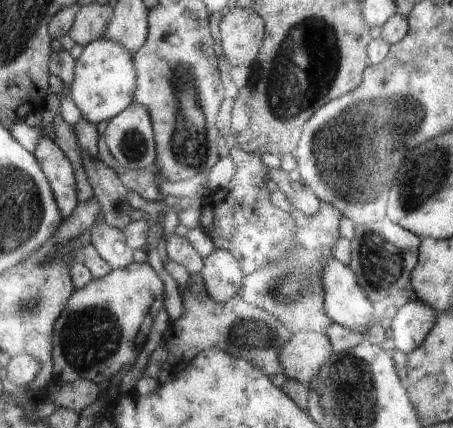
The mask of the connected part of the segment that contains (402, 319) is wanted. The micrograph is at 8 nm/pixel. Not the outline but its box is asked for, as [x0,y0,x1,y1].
[391,300,437,355]

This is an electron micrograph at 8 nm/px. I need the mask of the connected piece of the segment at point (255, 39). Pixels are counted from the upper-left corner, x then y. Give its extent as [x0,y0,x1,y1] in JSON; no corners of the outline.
[221,7,264,67]

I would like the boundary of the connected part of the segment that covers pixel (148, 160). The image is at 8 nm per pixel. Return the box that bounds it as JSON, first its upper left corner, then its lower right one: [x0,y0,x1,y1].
[105,102,158,170]

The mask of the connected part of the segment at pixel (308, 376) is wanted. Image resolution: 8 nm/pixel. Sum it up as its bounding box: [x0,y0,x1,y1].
[280,333,330,382]

